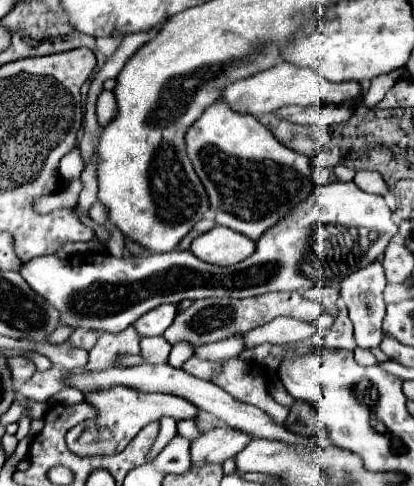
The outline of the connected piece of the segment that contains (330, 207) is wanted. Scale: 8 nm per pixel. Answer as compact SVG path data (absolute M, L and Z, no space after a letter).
M333 181L329 185L321 185L321 187L315 187L313 193L301 201L299 205L295 205L281 221L277 221L273 227L269 227L261 239L257 241L257 249L251 257L247 257L245 261L241 261L239 265L233 265L233 267L217 267L217 265L211 265L211 263L205 263L201 259L197 259L191 251L169 251L169 253L159 253L159 255L139 255L139 257L131 257L131 255L125 255L123 259L119 257L113 257L109 253L99 253L99 251L89 251L89 253L79 253L79 255L71 255L71 257L57 257L57 255L39 255L39 257L33 257L33 261L27 261L21 265L19 273L23 275L23 279L29 283L29 287L41 295L45 301L49 301L61 315L61 323L63 325L69 325L71 329L89 329L89 331L103 331L103 333L119 333L119 331L125 331L129 325L133 325L141 315L149 313L151 309L163 305L163 303L171 303L171 299L203 299L203 297L237 297L237 299L243 299L243 297L255 297L255 295L263 295L263 293L271 293L271 291L299 291L299 289L311 289L315 285L339 285L349 273L369 265L369 261L375 261L377 255L389 245L391 237L397 233L397 225L391 221L391 209L389 205L385 203L385 199L381 195L373 195L373 193L365 193L361 191L353 181Z

